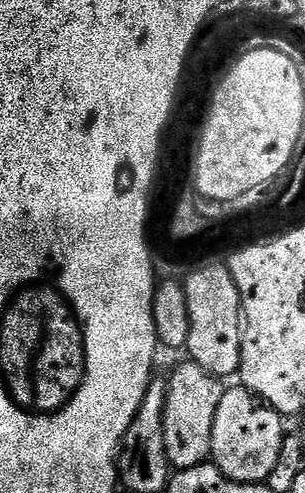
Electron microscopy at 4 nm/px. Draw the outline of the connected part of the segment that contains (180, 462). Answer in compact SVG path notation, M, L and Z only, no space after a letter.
M183 360L171 374L166 384L166 407L164 408L164 444L166 455L175 471L197 470L211 457L212 428L216 424L216 408L220 408L220 400L224 386L200 364Z

